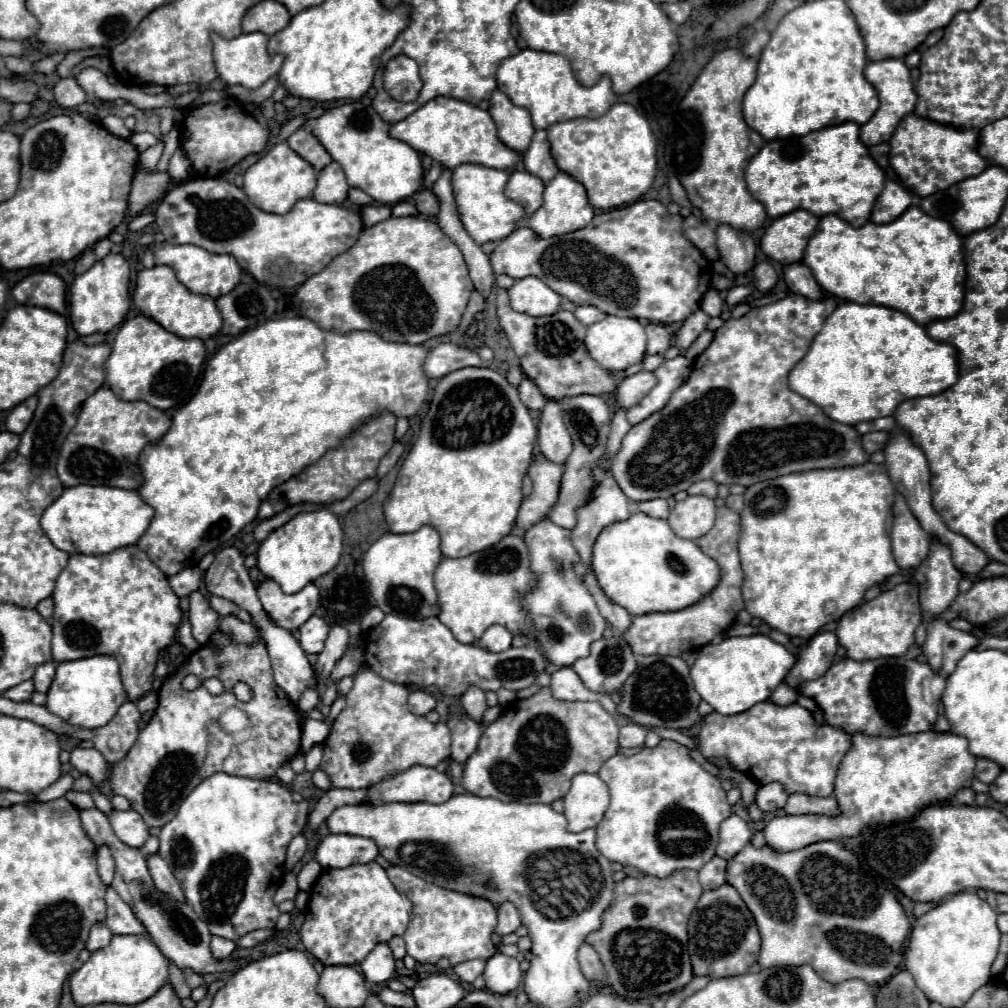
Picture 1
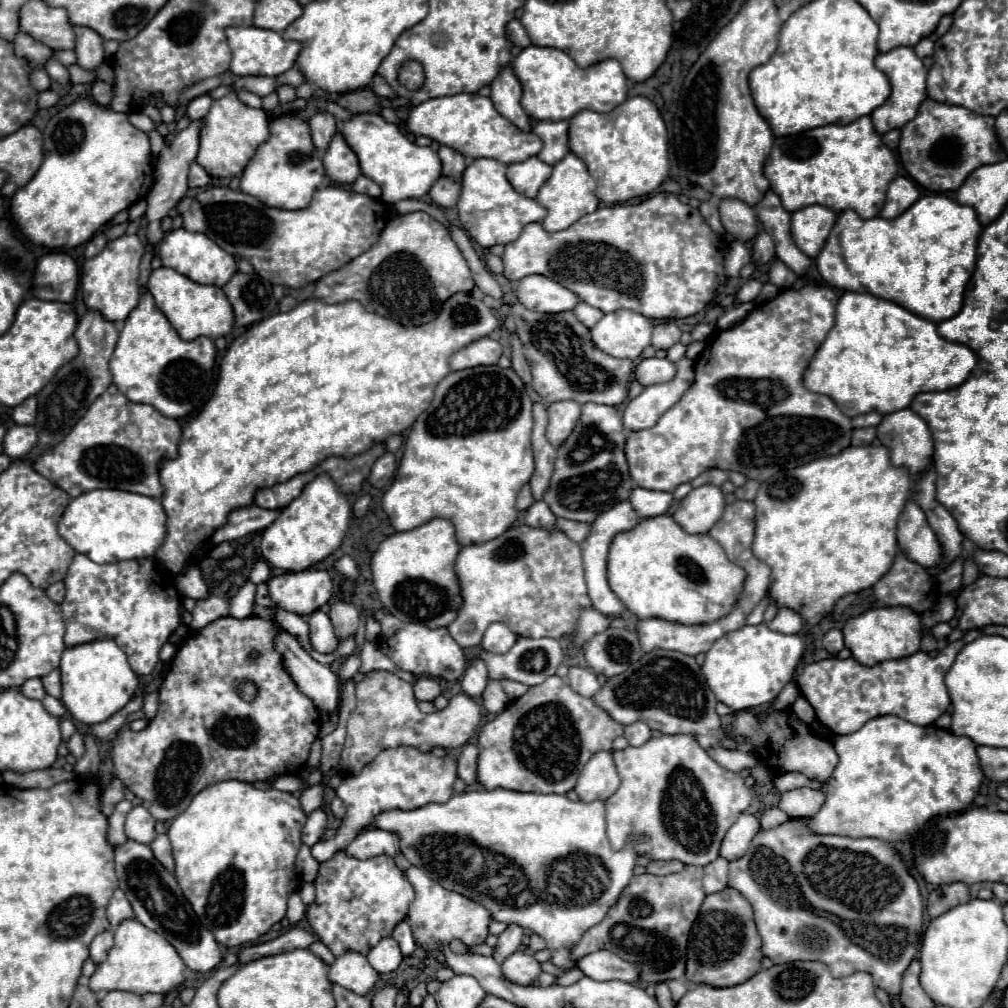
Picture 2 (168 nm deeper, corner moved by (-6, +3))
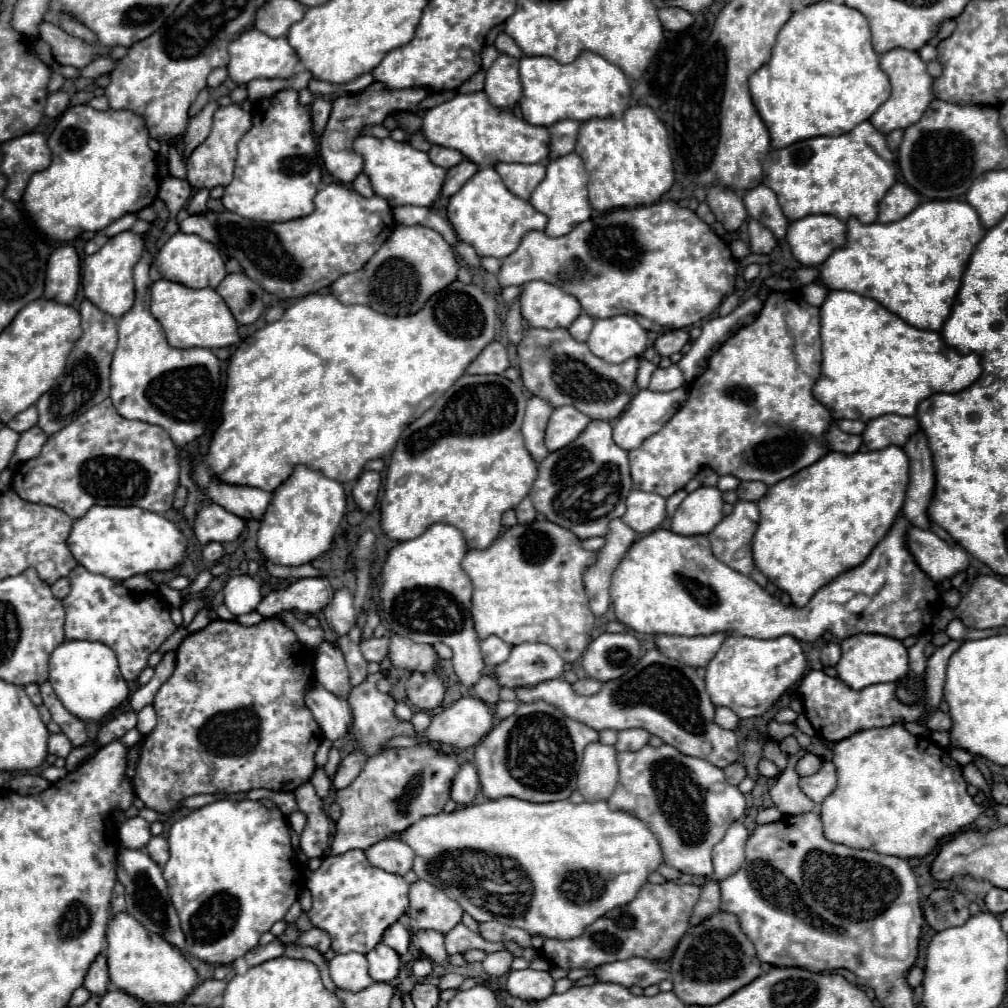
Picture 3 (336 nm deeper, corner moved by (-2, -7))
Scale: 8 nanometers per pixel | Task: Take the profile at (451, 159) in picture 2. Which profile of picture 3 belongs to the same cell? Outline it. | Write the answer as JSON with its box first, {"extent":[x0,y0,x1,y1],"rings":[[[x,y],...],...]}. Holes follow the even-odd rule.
{"extent":[428,145,464,169],"rings":[[[432,145],[428,155],[430,155],[430,161],[434,161],[434,165],[440,165],[444,169],[452,169],[454,165],[458,165],[464,159],[458,151],[446,149],[446,147],[440,147],[440,145]]]}

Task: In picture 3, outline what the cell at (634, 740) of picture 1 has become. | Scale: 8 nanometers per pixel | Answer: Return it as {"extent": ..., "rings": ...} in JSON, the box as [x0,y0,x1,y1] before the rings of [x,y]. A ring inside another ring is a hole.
{"extent":[616,729,650,751],"rings":[[[626,729],[618,733],[616,751],[638,751],[642,749],[650,739],[650,733],[644,729]]]}

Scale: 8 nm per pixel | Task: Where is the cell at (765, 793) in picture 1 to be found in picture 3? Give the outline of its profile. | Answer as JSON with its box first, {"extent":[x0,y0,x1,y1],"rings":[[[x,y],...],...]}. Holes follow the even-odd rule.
{"extent":[800,761,836,803],"rings":[[[824,761],[818,773],[800,779],[802,793],[808,795],[814,803],[822,803],[832,793],[834,787],[836,787],[836,769],[830,761]]]}

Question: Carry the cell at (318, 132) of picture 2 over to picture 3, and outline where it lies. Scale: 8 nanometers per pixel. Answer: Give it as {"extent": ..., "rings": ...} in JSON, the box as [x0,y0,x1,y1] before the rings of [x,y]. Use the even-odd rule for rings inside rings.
{"extent":[312,99,332,137],"rings":[[[316,99],[316,101],[312,103],[312,123],[314,123],[314,133],[316,133],[318,137],[322,135],[326,123],[328,123],[330,109],[332,109],[332,105],[330,105],[328,101],[324,101],[324,99]]]}

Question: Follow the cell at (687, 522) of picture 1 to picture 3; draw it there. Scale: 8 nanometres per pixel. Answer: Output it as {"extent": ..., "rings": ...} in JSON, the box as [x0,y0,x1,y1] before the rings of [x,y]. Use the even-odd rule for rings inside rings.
{"extent":[672,487,722,535],"rings":[[[698,487],[678,505],[672,517],[672,531],[678,535],[708,535],[722,521],[722,491]]]}

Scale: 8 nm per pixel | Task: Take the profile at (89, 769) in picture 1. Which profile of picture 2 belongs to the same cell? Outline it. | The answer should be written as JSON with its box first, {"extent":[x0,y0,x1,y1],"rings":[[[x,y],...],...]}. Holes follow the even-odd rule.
{"extent":[66,733,84,757],"rings":[[[74,733],[74,735],[66,741],[66,745],[68,745],[68,749],[70,749],[70,753],[72,753],[74,757],[80,757],[80,755],[84,753],[84,739],[82,739],[80,733]]]}

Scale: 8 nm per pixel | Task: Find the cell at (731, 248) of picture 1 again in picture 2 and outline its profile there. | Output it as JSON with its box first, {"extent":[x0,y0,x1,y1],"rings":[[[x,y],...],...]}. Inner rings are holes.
{"extent":[718,199,756,241],"rings":[[[722,199],[718,209],[724,229],[738,241],[748,241],[756,235],[756,211],[752,205],[740,199]]]}

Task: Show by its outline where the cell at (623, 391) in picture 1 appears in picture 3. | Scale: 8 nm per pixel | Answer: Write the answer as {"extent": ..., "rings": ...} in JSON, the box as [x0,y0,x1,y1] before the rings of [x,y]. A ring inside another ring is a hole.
{"extent":[650,365,684,391],"rings":[[[672,365],[668,369],[662,369],[658,367],[654,373],[652,373],[652,379],[650,379],[650,391],[672,391],[672,389],[678,389],[684,385],[684,375],[682,371]]]}

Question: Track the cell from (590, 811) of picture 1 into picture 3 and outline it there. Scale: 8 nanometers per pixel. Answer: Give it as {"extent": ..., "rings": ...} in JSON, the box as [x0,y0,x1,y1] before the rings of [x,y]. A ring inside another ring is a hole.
{"extent":[578,743,618,801],"rings":[[[592,743],[584,751],[582,769],[578,771],[578,791],[586,801],[606,801],[618,783],[616,749]]]}

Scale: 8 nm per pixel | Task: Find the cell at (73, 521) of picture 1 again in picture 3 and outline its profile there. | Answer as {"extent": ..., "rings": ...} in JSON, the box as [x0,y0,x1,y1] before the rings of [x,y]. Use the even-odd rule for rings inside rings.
{"extent":[66,505,186,581],"rings":[[[94,505],[84,517],[74,521],[66,543],[74,559],[90,573],[122,581],[138,573],[172,569],[186,555],[186,537],[182,531],[164,515],[140,507]]]}

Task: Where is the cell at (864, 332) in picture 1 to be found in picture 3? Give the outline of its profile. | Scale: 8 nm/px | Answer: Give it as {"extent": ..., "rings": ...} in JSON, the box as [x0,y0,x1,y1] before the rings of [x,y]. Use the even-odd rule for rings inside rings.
{"extent":[814,291,982,421],"rings":[[[830,291],[826,301],[820,307],[822,317],[822,373],[814,383],[814,397],[826,405],[834,421],[840,419],[858,419],[870,421],[888,413],[896,415],[914,415],[922,399],[934,393],[958,393],[970,387],[982,373],[978,355],[962,355],[950,349],[940,333],[924,331],[908,325],[898,315],[884,309],[874,299],[862,297],[852,291]]]}

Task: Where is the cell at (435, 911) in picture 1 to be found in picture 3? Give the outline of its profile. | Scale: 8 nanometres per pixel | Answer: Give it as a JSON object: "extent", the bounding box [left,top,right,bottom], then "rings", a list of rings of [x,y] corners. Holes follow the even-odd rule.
{"extent":[406,881,462,935],"rings":[[[426,881],[410,885],[410,911],[406,923],[412,933],[432,929],[446,935],[462,921],[462,915],[462,907],[456,901],[450,901],[438,887]]]}

